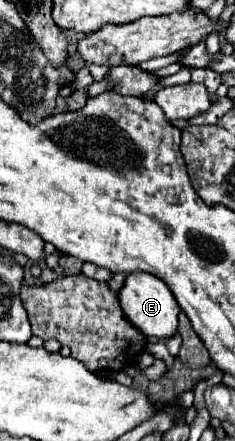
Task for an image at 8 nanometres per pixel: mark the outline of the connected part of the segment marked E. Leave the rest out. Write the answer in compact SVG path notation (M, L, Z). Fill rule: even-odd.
M129 273L125 277L123 287L117 293L119 305L131 325L135 325L145 337L157 337L157 339L169 339L177 333L177 315L179 305L175 297L171 295L169 287L151 273Z

